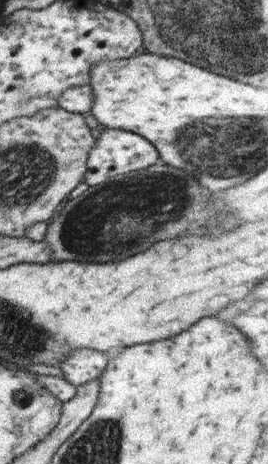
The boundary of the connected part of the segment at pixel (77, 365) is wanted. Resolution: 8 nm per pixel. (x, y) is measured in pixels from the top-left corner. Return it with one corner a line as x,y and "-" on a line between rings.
80,349
74,351
59,368
64,373
65,379
76,386
96,379
107,367
109,357
94,349

